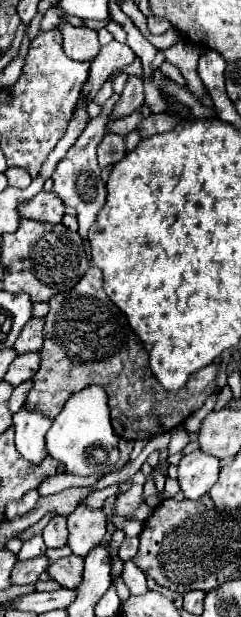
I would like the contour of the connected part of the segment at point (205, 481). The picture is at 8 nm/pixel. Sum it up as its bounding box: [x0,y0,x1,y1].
[179,451,219,499]

